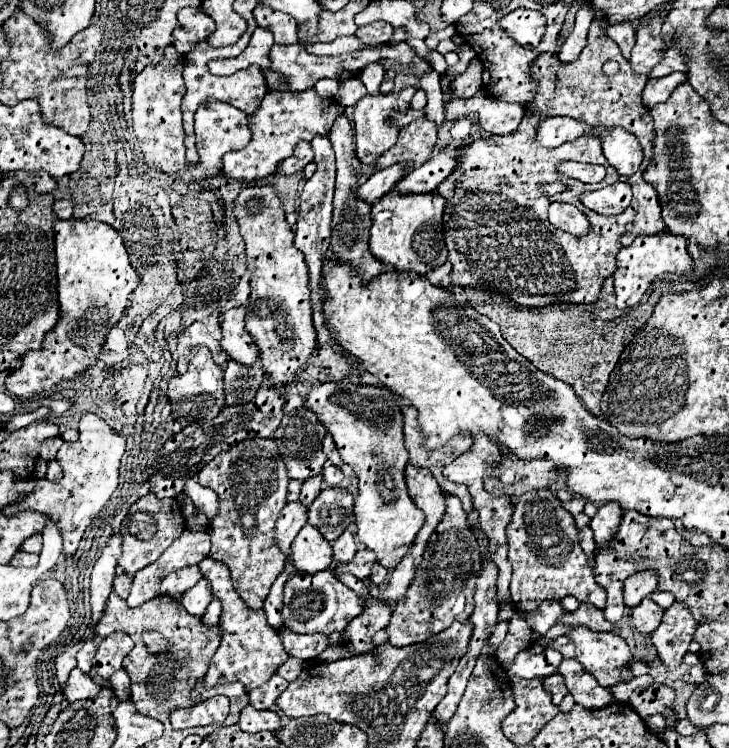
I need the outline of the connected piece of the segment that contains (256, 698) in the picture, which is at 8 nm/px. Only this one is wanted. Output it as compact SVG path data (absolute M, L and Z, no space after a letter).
M273 674L265 684L261 684L257 690L249 692L249 704L259 710L271 708L275 704L275 700L281 696L281 692L285 690L285 686L289 686L289 682L285 678L281 678L279 674Z

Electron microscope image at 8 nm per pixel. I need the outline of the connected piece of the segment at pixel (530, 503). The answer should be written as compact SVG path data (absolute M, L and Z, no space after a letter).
M549 488L529 490L519 496L507 526L507 544L513 566L511 600L519 612L533 612L543 600L563 600L565 596L575 596L579 602L591 602L603 610L605 590L597 586L593 568L579 546L575 520Z

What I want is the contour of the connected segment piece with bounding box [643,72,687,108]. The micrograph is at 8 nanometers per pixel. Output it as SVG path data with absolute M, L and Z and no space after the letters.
M673 72L661 80L649 80L645 90L643 90L643 104L645 106L655 106L659 102L665 102L671 92L681 86L683 82L687 82L687 74L685 72Z

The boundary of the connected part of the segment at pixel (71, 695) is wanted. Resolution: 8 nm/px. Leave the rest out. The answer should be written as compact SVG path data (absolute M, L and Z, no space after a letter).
M79 668L71 670L67 686L63 690L65 698L69 702L77 702L77 700L87 700L87 698L95 698L101 692L101 684L93 682L93 678L85 672L81 672Z

